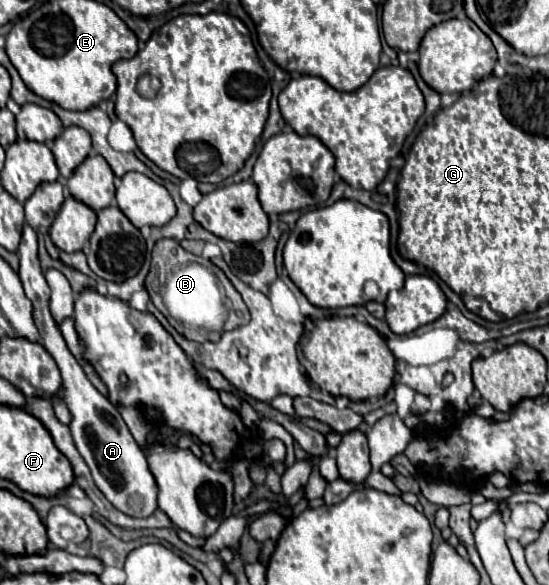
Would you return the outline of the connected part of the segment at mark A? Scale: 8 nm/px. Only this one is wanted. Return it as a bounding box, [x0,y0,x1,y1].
[17,224,159,518]

